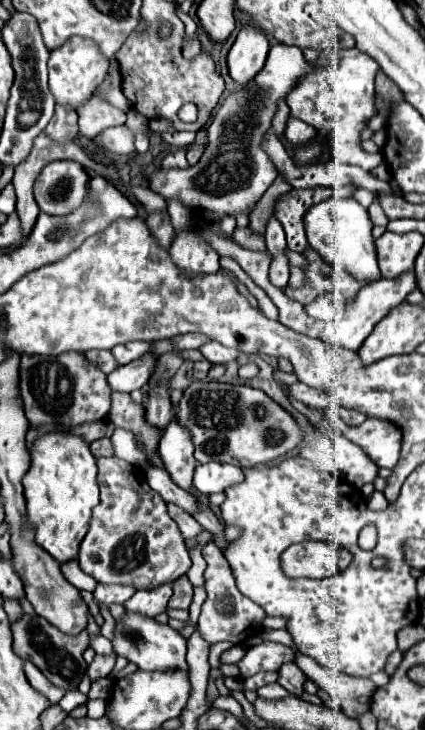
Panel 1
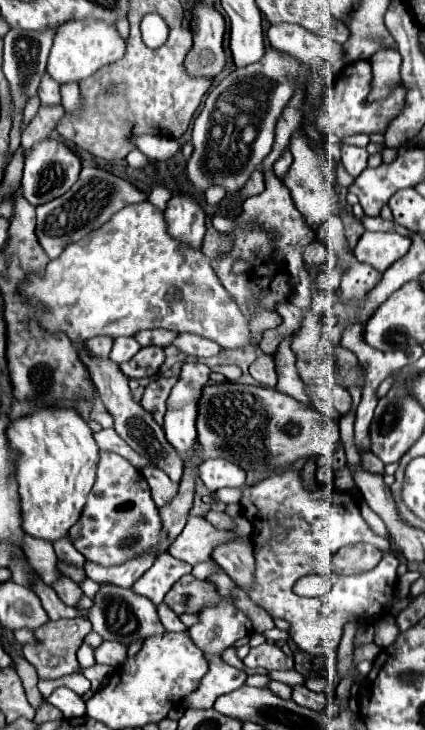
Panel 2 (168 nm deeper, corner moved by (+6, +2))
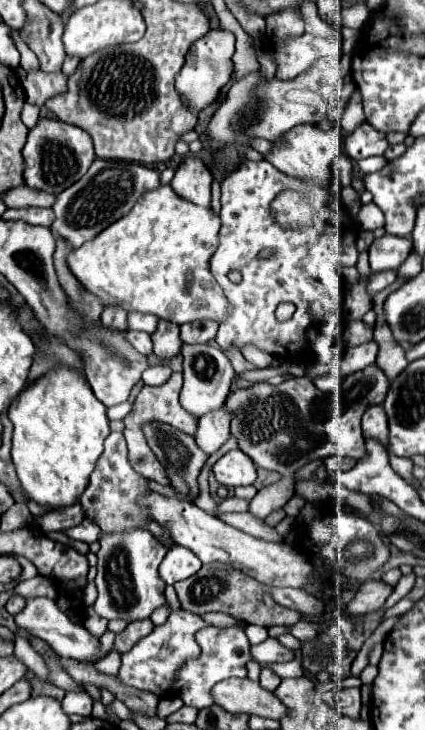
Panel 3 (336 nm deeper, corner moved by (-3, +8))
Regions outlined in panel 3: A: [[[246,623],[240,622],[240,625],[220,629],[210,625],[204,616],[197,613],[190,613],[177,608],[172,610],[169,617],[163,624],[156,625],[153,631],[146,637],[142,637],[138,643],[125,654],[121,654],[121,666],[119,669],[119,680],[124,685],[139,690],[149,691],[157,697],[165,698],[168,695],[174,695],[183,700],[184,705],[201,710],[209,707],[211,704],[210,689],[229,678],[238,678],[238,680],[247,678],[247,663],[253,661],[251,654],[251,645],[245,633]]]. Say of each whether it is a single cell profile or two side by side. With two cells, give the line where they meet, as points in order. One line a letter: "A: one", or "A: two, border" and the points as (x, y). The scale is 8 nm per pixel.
A: two, border (210, 625), (194, 635), (199, 653), (186, 659), (174, 671), (171, 694)

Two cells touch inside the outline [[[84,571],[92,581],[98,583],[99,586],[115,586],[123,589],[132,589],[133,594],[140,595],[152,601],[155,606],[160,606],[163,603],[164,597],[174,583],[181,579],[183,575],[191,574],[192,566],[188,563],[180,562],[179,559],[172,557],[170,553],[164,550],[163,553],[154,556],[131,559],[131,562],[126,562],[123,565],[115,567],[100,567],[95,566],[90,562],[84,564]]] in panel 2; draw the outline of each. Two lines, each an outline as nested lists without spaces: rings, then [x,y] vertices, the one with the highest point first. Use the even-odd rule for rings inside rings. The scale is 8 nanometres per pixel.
[[[164,550],[163,553],[155,555],[154,564],[134,583],[132,592],[150,599],[153,605],[160,606],[174,583],[183,575],[191,574],[192,568]]]
[[[148,556],[131,559],[131,562],[110,568],[95,566],[95,564],[86,562],[83,568],[86,572],[85,575],[98,583],[99,586],[115,586],[131,589],[134,583],[152,567],[154,561],[154,556]]]

